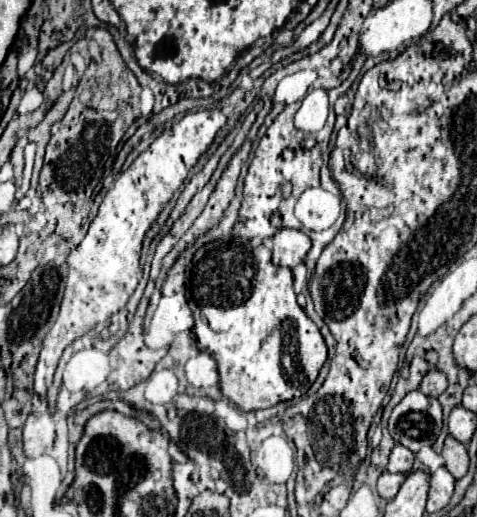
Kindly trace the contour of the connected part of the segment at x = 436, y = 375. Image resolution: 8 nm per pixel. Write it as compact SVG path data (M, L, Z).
M430 370L424 378L422 378L422 384L420 384L420 390L426 394L426 396L432 396L432 398L438 398L448 386L448 380L444 376L444 372L440 370Z

